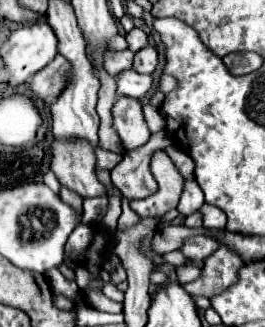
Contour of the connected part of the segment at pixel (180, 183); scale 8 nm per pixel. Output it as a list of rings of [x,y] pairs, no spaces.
[[[165,150],[153,152],[151,174],[159,184],[159,192],[143,200],[133,200],[129,204],[139,216],[163,216],[169,210],[177,208],[179,198],[183,194],[185,178],[179,174],[177,166],[173,164],[173,160],[167,156]]]

